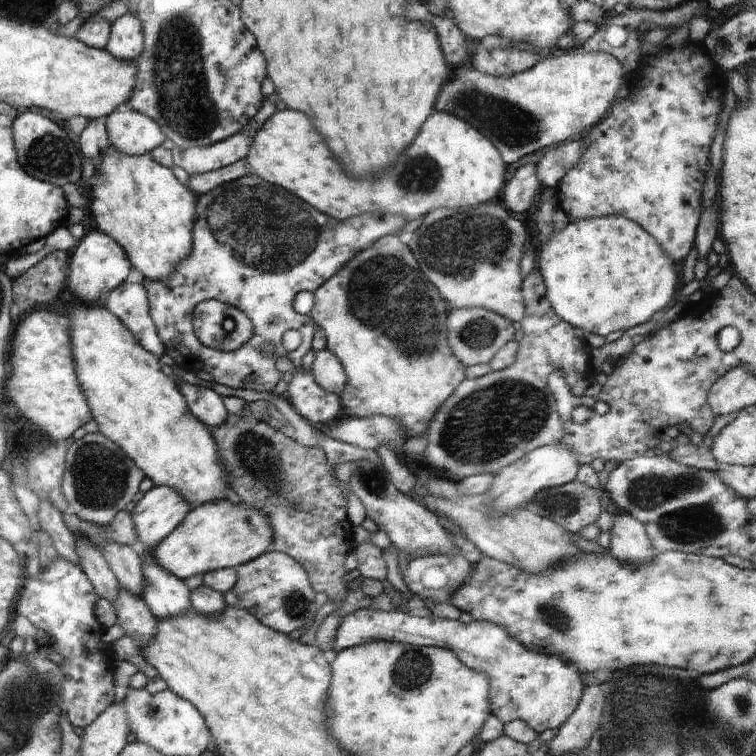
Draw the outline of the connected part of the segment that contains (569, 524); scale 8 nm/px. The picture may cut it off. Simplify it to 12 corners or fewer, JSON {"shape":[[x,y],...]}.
{"shape":[[574,480],[523,507],[579,534],[600,516],[600,493]]}

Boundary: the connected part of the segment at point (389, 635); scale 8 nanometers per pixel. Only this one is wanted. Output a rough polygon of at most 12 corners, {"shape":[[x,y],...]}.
{"shape":[[358,609],[332,655],[372,641],[448,649],[490,682],[490,712],[538,734],[585,685],[560,656],[505,628]]}

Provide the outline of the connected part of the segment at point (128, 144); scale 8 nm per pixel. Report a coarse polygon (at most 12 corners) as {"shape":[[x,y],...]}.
{"shape":[[129,108],[105,126],[112,148],[130,156],[166,140],[154,120]]}

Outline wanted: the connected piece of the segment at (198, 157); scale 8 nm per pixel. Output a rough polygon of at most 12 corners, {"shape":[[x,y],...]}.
{"shape":[[257,131],[206,147],[171,150],[174,166],[189,175],[245,159]]}

